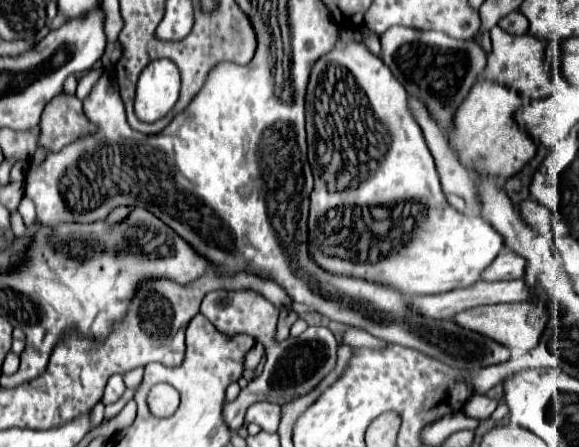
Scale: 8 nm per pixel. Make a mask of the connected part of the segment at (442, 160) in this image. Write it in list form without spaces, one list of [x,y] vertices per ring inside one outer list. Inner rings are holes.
[[[408,96],[408,108],[410,108],[414,120],[418,122],[418,126],[422,128],[426,144],[434,156],[436,170],[440,174],[444,192],[464,198],[466,206],[468,206],[468,214],[478,216],[480,214],[480,208],[476,204],[478,200],[474,198],[474,192],[470,192],[470,190],[474,190],[474,180],[472,180],[470,172],[458,162],[456,154],[450,150],[448,140],[442,136],[442,130],[432,120],[428,108],[422,102],[414,100],[412,96]]]

